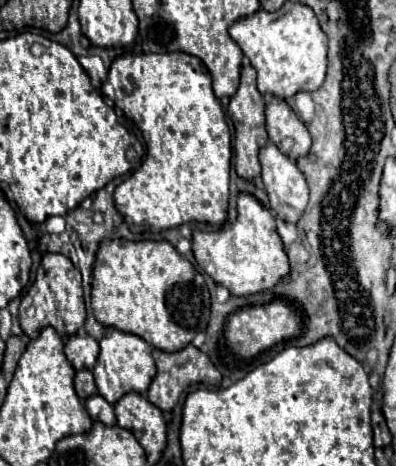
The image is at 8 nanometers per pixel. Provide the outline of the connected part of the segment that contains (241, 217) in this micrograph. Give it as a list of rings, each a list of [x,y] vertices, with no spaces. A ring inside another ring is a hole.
[[[239,195],[237,221],[229,229],[195,231],[193,255],[199,267],[219,285],[227,287],[235,297],[247,297],[273,289],[283,277],[289,275],[289,261],[277,235],[273,213],[263,207],[253,195]]]

